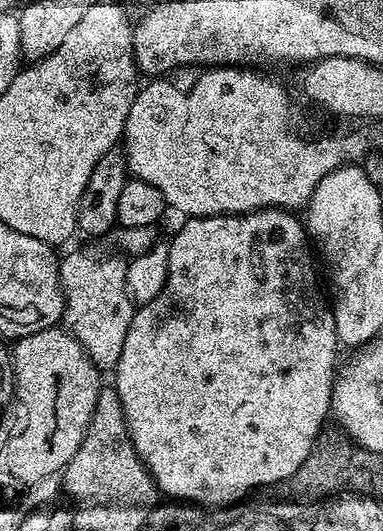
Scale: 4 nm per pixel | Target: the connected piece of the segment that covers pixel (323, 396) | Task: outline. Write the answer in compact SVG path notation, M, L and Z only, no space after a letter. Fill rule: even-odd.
M261 208L259 212L240 216L189 217L186 225L175 234L174 240L169 241L168 274L163 289L156 298L141 305L134 313L132 326L128 326L128 338L124 338L120 362L112 372L112 386L120 394L120 406L124 406L124 418L136 454L142 459L142 464L150 472L154 485L163 497L205 506L210 510L236 504L255 490L279 484L281 480L296 474L304 458L308 458L318 435L324 431L325 424L322 423L331 415L330 399L340 345L331 301L324 288L322 293L318 285L320 268L316 263L315 249L303 221L294 216L297 215L290 210Z

